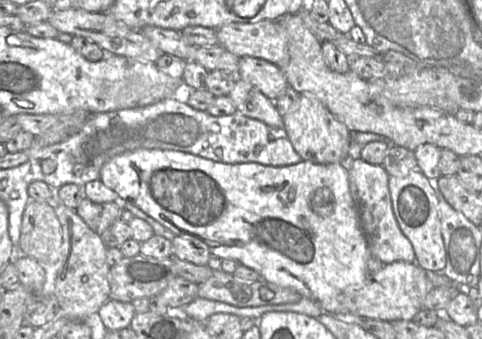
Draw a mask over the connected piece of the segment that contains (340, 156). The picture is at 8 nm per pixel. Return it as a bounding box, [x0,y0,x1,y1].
[283,94,350,163]

